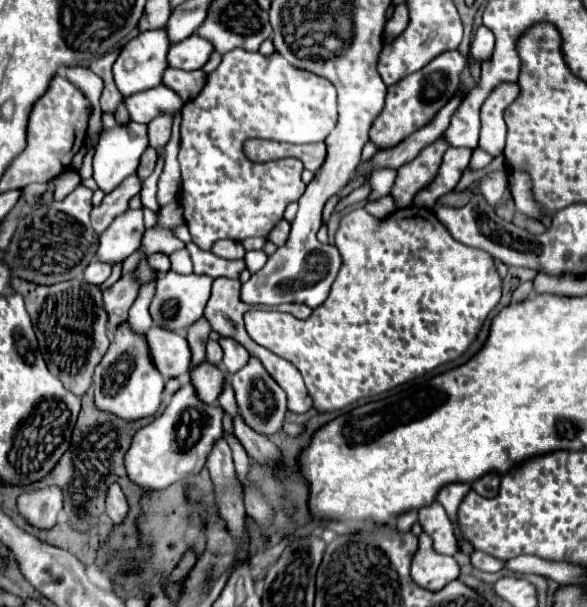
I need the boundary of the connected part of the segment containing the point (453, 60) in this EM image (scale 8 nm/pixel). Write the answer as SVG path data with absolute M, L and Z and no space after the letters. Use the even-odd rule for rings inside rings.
M459 52L441 54L435 60L431 60L425 68L421 68L419 72L413 72L407 78L403 78L401 82L393 84L387 90L385 110L379 114L379 118L371 126L369 140L375 142L375 146L379 146L383 150L393 148L403 138L411 136L415 130L419 130L427 122L431 122L431 118L435 118L435 114L441 110L441 106L445 106L445 102L451 100L451 96L459 84L459 74L461 74L463 66L465 66L465 60Z

